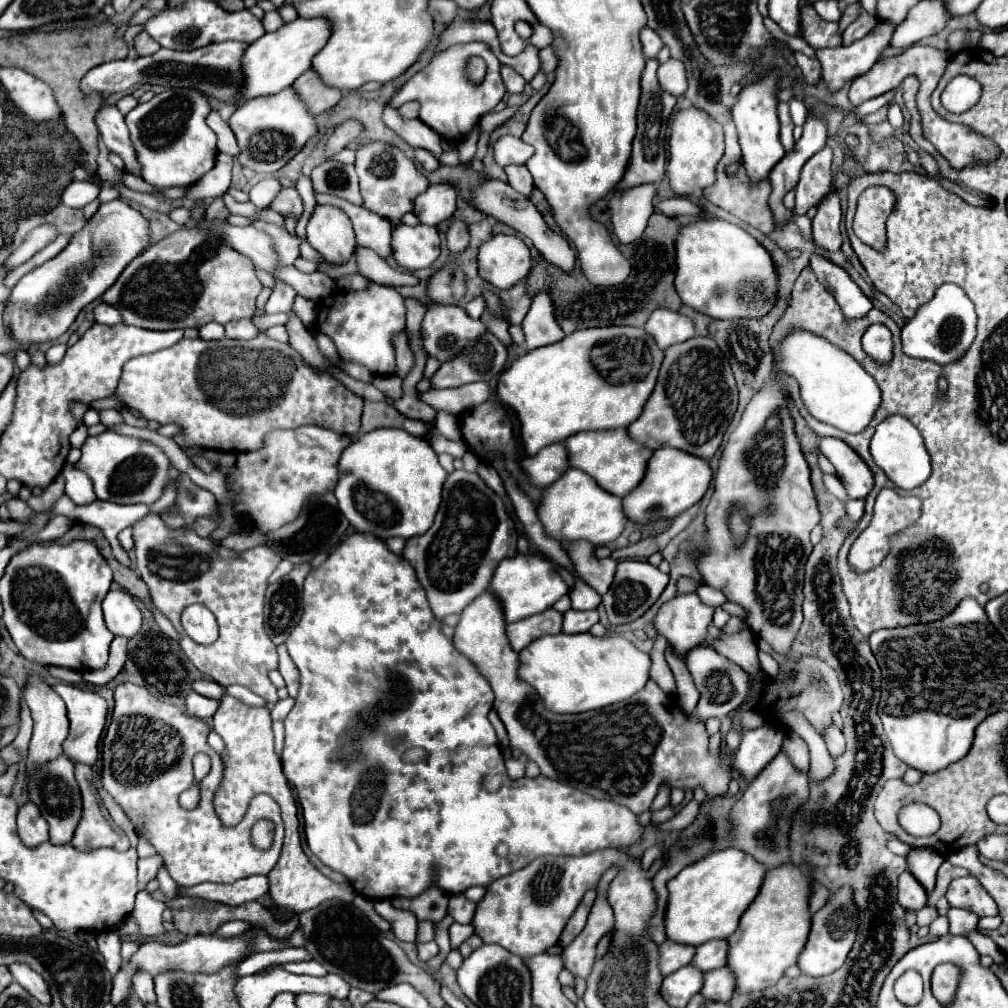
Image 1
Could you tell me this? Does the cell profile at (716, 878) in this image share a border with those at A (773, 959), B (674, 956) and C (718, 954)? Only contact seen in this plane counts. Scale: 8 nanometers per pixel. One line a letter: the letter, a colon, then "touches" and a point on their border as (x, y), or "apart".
A: touches (749, 904)
B: touches (680, 943)
C: touches (711, 940)

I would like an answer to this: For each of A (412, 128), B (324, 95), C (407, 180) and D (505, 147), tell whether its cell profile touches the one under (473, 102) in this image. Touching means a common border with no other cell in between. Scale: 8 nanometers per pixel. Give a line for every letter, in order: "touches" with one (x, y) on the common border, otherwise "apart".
A: touches (430, 127)
B: apart
C: apart
D: apart

